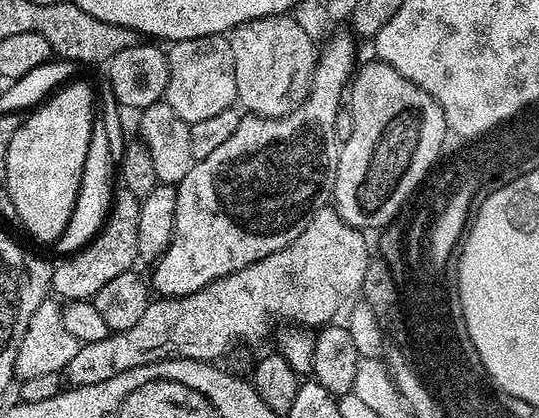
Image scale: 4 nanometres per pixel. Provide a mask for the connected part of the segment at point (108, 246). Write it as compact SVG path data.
M120 189L111 199L108 217L93 240L85 248L73 255L64 257L51 271L51 290L64 301L88 301L94 299L97 292L123 272L132 269L138 261L137 252L138 217L141 199L133 196L133 192Z

